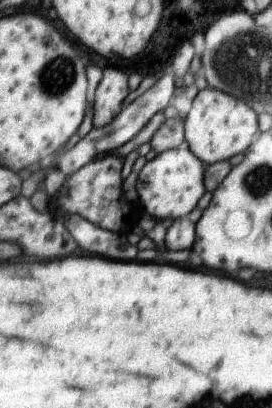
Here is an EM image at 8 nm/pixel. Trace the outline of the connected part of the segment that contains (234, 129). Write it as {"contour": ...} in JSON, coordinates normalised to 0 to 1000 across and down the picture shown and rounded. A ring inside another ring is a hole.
{"contour":[[[765,211],[724,223],[673,292],[676,348],[702,360],[721,390],[768,402],[820,397],[868,375],[901,373],[934,341],[934,326],[941,326],[934,267],[893,245]]]}

